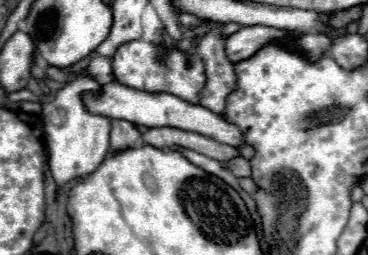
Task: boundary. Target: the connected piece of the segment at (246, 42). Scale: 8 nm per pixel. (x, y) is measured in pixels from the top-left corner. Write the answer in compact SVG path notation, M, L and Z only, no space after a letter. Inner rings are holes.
M260 25L242 27L240 31L226 37L226 57L232 63L238 63L242 59L252 57L268 41L278 41L284 35L286 31L272 29L272 27L260 27Z

